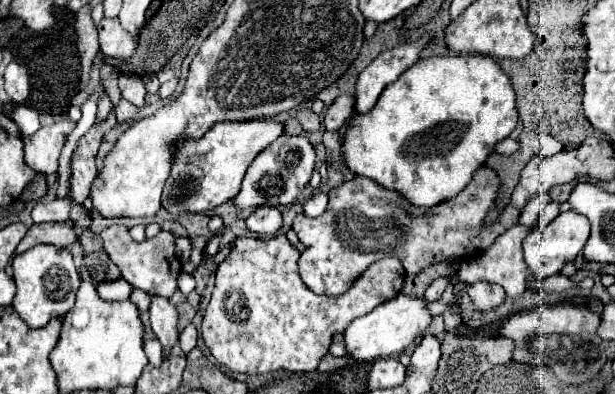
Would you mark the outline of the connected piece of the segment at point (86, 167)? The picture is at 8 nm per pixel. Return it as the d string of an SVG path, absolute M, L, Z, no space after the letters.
M111 111L105 121L95 121L91 125L91 129L81 137L77 149L73 151L73 157L71 157L73 173L71 173L69 195L73 197L75 203L83 203L89 197L89 187L91 187L93 179L97 177L95 157L97 157L97 151L99 151L99 145L101 145L101 137L115 123L117 123L115 111Z

